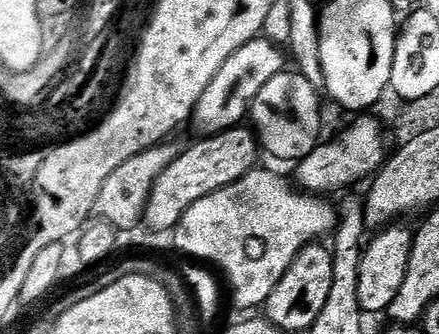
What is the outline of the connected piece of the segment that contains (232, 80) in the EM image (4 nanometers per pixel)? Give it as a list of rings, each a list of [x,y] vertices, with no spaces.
[[[259,38],[244,42],[244,46],[240,46],[240,50],[236,50],[236,54],[232,54],[232,58],[228,58],[228,62],[220,66],[216,78],[208,82],[204,94],[200,94],[200,102],[196,102],[192,117],[192,125],[199,132],[197,135],[205,138],[239,127],[245,121],[242,119],[245,116],[247,119],[248,113],[253,109],[254,100],[260,90],[264,90],[264,86],[268,86],[274,76],[287,71],[287,68],[287,53],[271,40]]]

